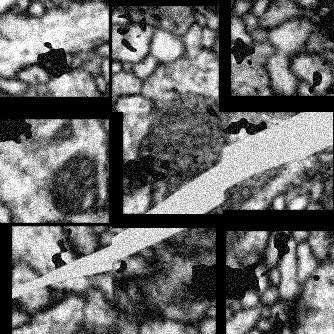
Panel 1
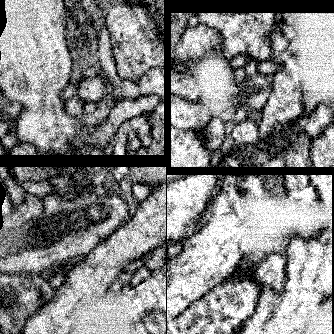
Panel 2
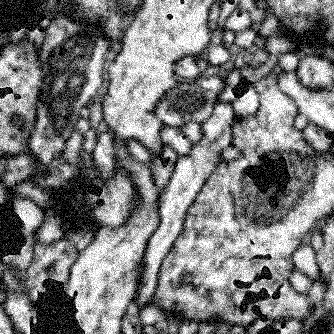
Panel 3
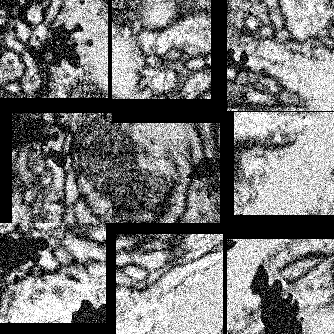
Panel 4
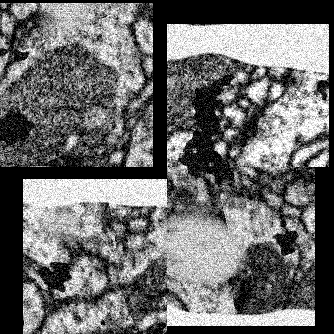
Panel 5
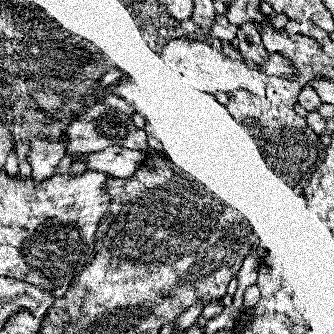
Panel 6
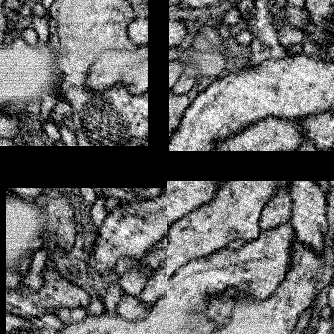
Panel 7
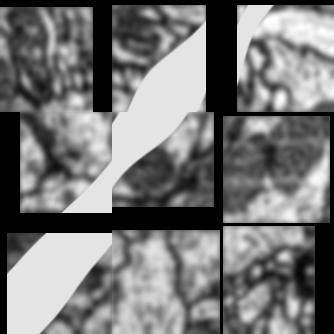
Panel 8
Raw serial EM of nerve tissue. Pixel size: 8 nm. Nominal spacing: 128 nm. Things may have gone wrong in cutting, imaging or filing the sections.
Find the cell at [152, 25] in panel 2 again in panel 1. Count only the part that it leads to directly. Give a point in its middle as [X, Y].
[178, 162]

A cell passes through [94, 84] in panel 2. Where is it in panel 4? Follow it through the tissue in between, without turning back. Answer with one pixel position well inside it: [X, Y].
[8, 67]

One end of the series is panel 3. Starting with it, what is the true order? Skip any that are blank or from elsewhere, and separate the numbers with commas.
3, 8, 6, 5, 1, 4, 7, 2

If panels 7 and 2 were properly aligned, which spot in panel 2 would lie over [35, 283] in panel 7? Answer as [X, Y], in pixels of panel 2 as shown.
[58, 281]

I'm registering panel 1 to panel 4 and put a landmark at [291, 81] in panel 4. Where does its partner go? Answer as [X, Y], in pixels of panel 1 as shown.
[17, 61]

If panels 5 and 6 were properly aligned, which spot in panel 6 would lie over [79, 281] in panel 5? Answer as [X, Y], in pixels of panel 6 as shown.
[12, 316]

